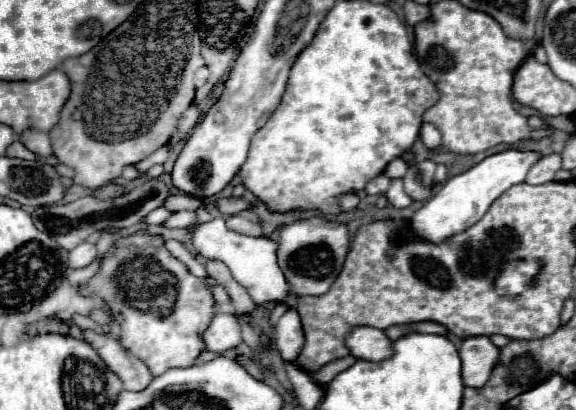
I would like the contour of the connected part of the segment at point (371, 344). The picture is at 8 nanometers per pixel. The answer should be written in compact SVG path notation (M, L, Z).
M358 326L346 336L346 346L350 354L358 360L380 362L392 356L392 340L378 328Z

